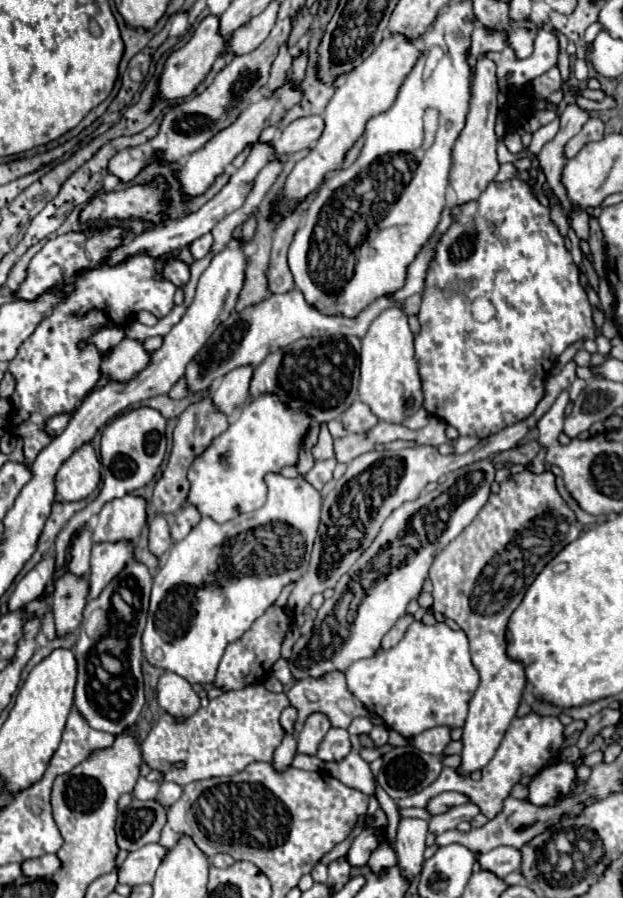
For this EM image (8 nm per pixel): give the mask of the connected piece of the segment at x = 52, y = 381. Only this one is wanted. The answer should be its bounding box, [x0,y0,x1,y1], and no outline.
[9,224,193,466]

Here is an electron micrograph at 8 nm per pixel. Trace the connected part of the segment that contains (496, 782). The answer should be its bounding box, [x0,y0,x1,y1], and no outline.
[397,714,563,818]

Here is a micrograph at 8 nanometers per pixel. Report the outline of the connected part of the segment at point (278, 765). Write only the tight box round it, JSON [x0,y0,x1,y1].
[271,734,295,772]

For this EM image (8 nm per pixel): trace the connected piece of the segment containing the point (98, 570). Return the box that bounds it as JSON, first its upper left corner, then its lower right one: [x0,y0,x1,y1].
[89,544,133,598]

